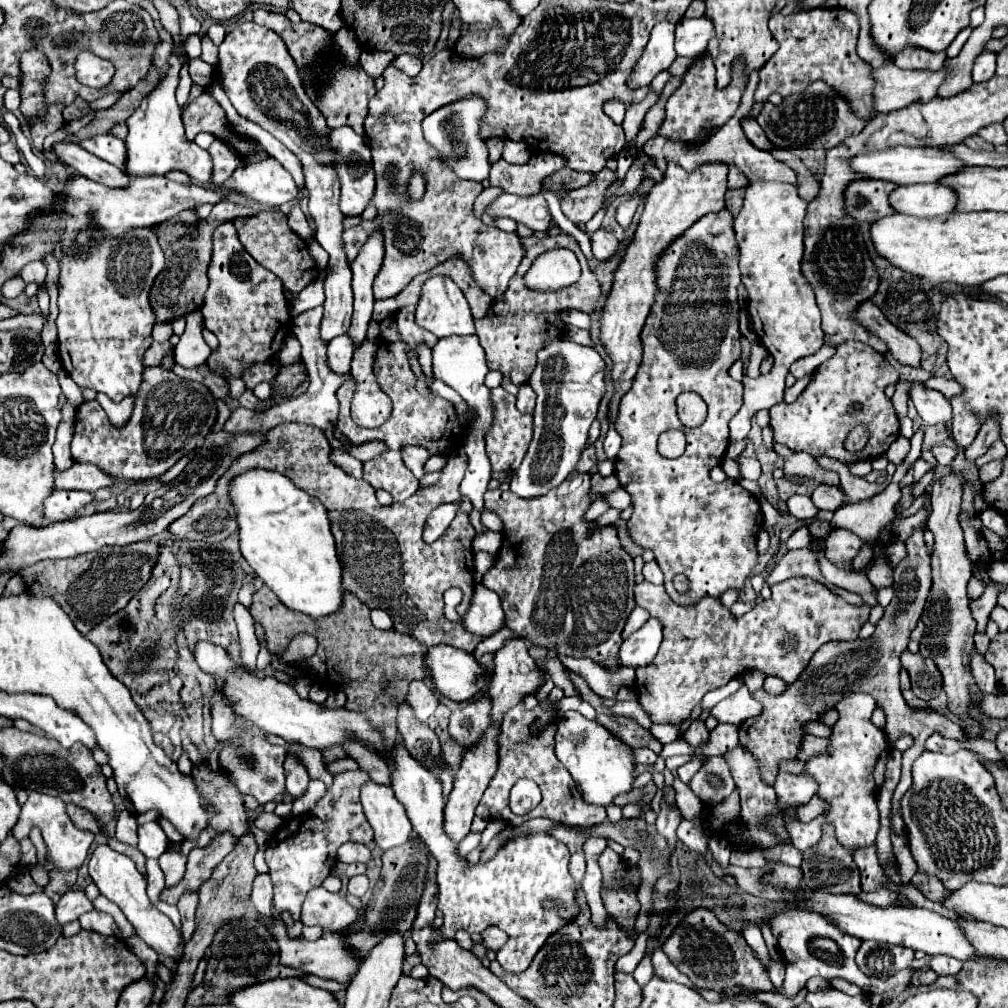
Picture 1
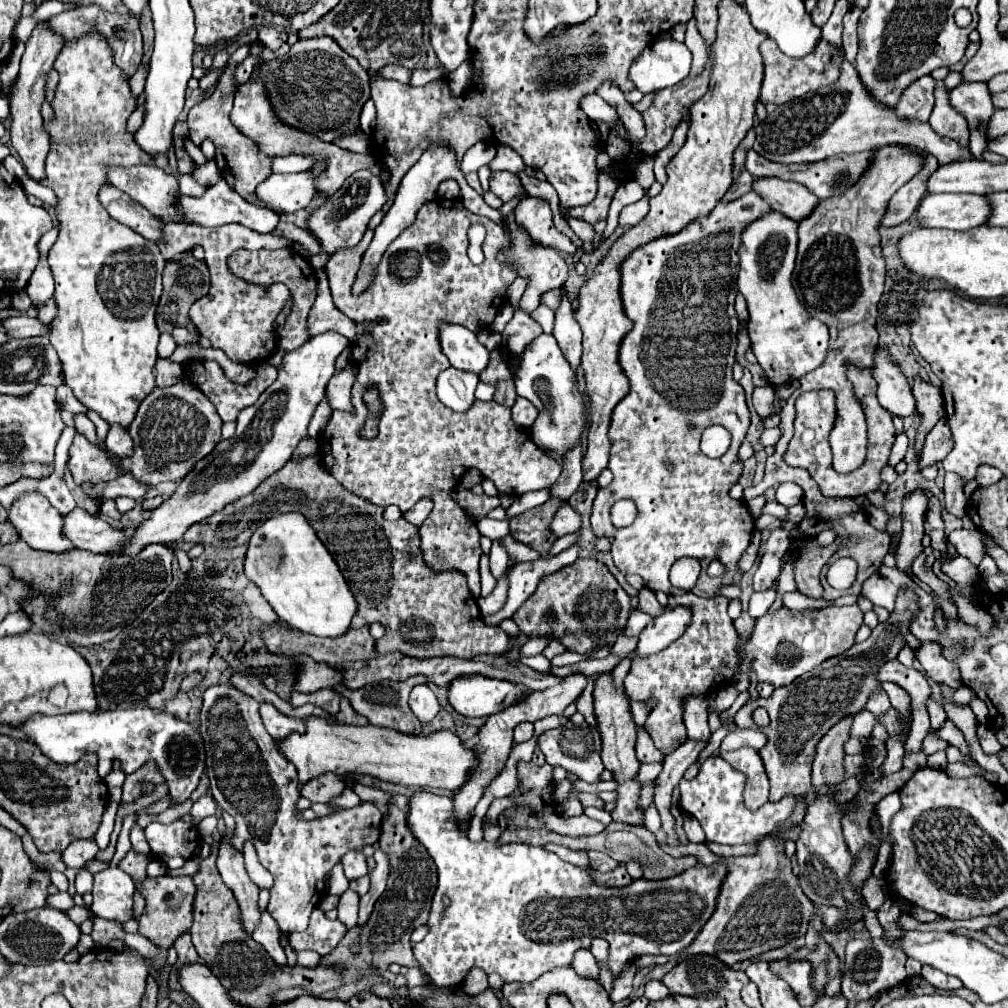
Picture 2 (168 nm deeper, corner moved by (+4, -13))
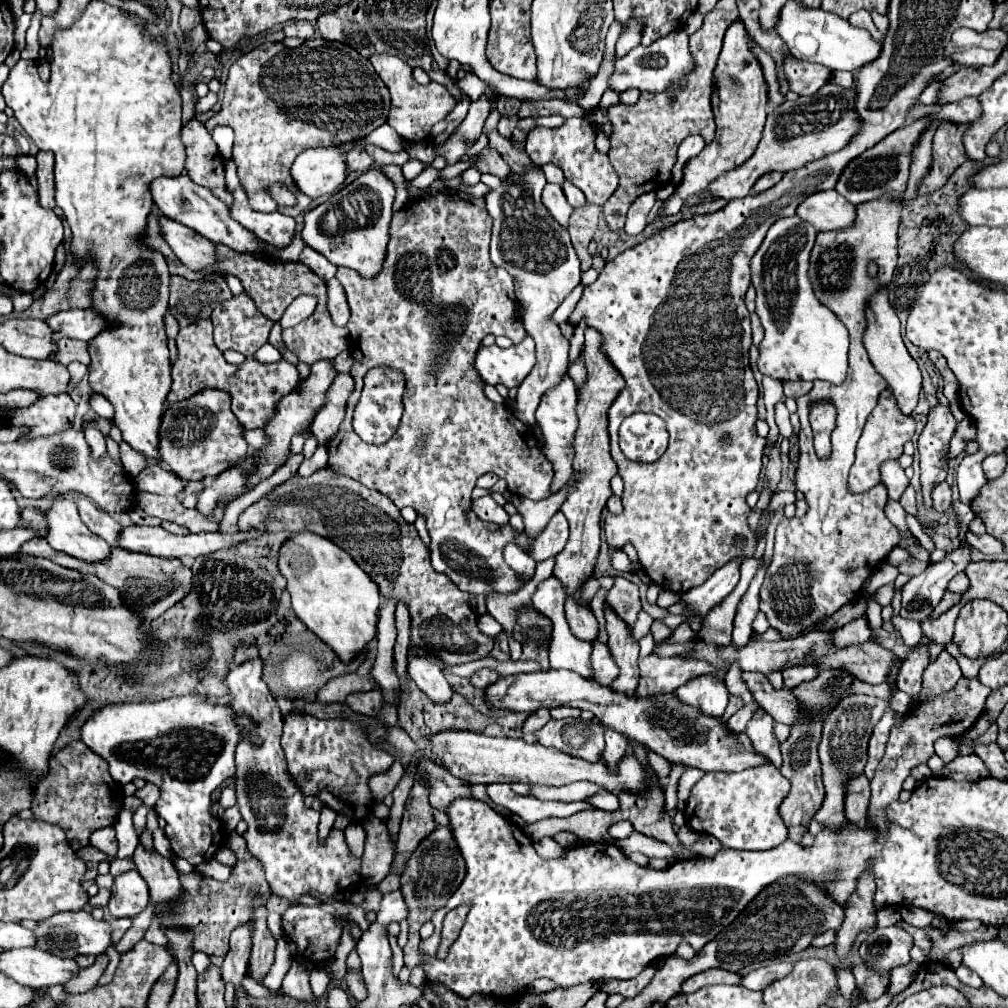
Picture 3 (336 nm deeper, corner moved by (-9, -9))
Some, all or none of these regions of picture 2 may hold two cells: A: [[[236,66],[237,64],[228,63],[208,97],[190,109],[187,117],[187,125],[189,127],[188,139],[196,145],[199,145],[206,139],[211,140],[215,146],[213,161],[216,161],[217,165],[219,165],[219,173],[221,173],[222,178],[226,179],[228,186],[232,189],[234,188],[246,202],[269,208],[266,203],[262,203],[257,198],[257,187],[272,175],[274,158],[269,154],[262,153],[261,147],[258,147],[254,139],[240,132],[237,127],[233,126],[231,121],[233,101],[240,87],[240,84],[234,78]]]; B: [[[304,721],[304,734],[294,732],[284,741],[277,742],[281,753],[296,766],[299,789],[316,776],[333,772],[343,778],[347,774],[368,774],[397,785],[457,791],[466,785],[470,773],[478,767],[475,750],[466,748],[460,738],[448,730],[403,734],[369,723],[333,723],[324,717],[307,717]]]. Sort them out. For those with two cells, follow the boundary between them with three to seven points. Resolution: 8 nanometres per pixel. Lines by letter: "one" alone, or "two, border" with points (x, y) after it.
A: one
B: one

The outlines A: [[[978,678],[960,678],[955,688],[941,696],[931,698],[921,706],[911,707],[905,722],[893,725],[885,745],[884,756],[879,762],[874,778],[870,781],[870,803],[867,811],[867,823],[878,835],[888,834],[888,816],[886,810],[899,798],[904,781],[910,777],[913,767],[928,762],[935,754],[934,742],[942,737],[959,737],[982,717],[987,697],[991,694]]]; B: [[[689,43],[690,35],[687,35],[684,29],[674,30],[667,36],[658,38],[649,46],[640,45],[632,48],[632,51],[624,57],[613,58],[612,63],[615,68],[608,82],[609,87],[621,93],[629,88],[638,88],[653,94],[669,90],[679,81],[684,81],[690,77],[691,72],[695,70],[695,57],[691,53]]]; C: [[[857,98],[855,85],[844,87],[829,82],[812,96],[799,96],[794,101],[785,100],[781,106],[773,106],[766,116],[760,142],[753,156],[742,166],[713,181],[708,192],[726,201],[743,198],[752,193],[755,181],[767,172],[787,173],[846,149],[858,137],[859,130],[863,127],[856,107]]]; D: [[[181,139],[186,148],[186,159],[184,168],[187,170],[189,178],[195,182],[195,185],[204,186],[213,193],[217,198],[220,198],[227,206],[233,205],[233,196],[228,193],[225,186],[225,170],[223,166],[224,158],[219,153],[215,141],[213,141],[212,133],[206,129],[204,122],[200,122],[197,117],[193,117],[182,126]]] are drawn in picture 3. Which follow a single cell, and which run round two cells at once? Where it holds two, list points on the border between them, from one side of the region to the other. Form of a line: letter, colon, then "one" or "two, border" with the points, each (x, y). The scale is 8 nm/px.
A: one
B: one
C: one
D: one

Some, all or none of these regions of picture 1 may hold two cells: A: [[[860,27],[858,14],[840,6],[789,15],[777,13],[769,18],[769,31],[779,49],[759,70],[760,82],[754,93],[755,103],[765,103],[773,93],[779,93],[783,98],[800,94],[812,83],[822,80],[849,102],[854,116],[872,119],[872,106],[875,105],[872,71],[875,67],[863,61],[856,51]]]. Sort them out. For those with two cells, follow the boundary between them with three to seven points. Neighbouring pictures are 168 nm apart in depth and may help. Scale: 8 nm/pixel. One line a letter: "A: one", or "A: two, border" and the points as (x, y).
A: one

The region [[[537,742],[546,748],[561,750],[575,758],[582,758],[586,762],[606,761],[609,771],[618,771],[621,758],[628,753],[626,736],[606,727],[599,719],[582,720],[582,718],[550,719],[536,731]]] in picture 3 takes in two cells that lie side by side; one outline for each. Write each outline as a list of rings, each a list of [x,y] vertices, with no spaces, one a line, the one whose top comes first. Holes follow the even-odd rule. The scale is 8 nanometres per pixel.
[[[550,719],[536,731],[537,742],[586,762],[604,761],[606,726],[599,719]]]
[[[606,727],[605,749],[603,752],[604,761],[608,766],[609,771],[618,771],[618,764],[621,758],[628,753],[628,743],[626,736]]]

